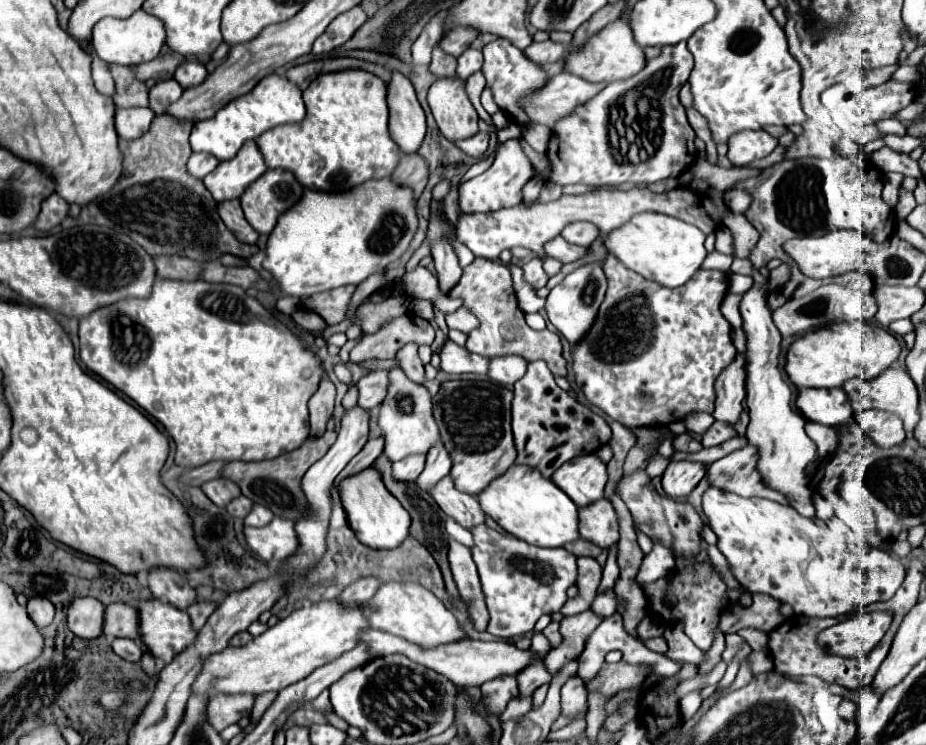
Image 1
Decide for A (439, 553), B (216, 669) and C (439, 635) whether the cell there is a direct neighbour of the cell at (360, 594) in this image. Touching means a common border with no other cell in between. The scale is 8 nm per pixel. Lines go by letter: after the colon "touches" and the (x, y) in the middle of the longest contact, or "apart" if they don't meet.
A: apart
B: touches (347, 606)
C: touches (373, 595)

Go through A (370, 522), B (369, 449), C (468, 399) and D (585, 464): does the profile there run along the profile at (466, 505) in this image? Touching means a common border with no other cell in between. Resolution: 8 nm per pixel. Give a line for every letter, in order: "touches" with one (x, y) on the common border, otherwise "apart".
A: apart
B: apart
C: touches (459, 489)
D: apart

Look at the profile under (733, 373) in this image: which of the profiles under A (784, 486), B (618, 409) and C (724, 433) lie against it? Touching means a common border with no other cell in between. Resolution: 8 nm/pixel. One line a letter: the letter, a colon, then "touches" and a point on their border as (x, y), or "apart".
A: touches (745, 375)
B: touches (716, 380)
C: touches (724, 422)

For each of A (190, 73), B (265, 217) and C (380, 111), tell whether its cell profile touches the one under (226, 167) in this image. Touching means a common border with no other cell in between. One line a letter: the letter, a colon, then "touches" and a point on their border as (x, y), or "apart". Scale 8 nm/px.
A: apart
B: touches (253, 183)
C: touches (261, 154)

